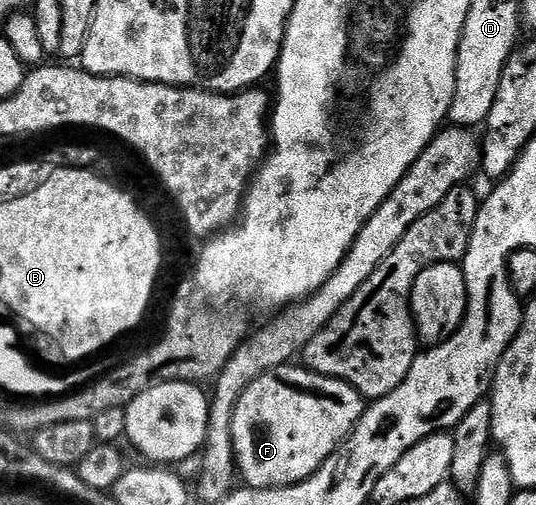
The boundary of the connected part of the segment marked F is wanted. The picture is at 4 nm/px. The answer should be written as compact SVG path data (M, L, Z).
M283 366L256 378L232 418L237 471L251 488L286 488L313 476L354 431L368 404L345 380L321 376L305 366Z

